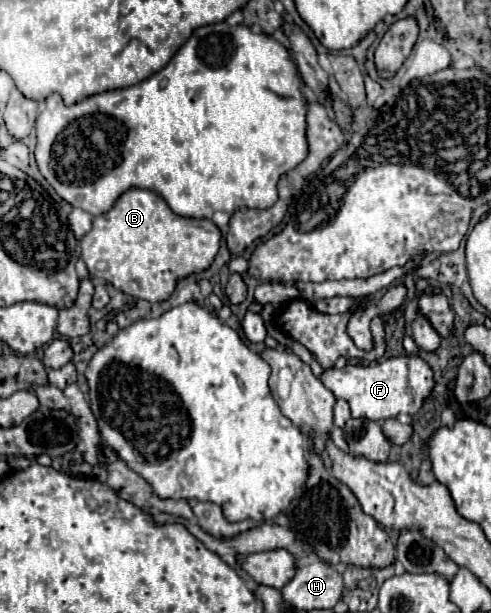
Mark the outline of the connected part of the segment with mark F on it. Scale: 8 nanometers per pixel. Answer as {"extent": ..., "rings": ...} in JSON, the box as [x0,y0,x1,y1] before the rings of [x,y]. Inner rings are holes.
{"extent":[320,355,434,421],"rings":[[[400,355],[374,365],[346,365],[344,369],[326,369],[320,381],[336,395],[350,403],[354,417],[386,421],[402,413],[414,415],[422,409],[434,389],[434,371],[418,355]]]}

